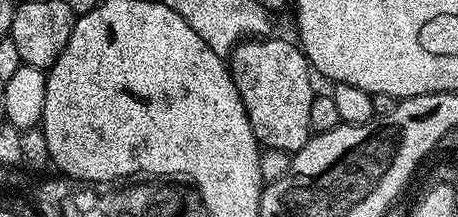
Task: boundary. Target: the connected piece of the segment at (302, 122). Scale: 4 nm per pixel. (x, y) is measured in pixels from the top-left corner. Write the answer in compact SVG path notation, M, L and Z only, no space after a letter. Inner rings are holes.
M275 37L241 42L229 55L229 69L260 147L292 155L311 139L309 107L317 90L311 87L313 71L302 49L294 41Z

